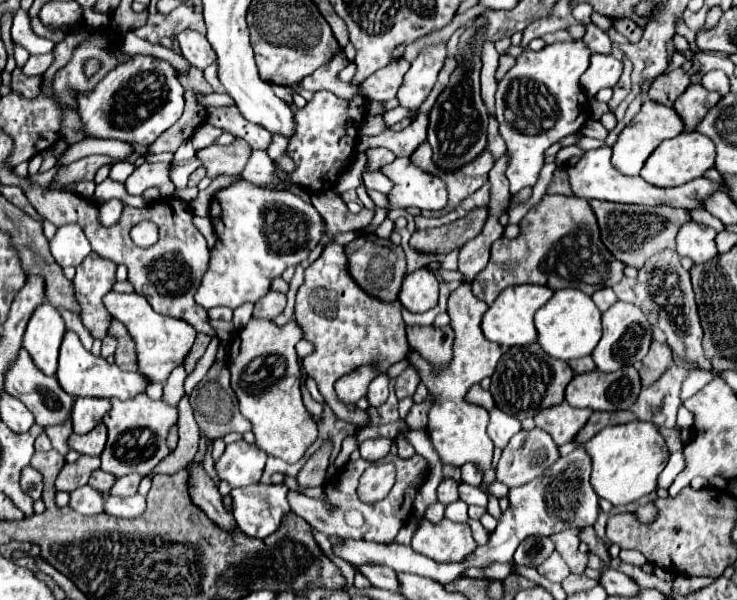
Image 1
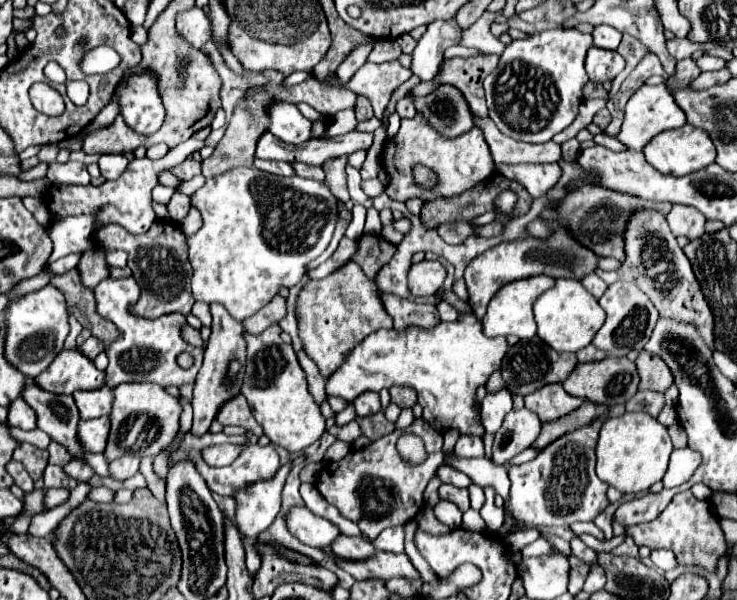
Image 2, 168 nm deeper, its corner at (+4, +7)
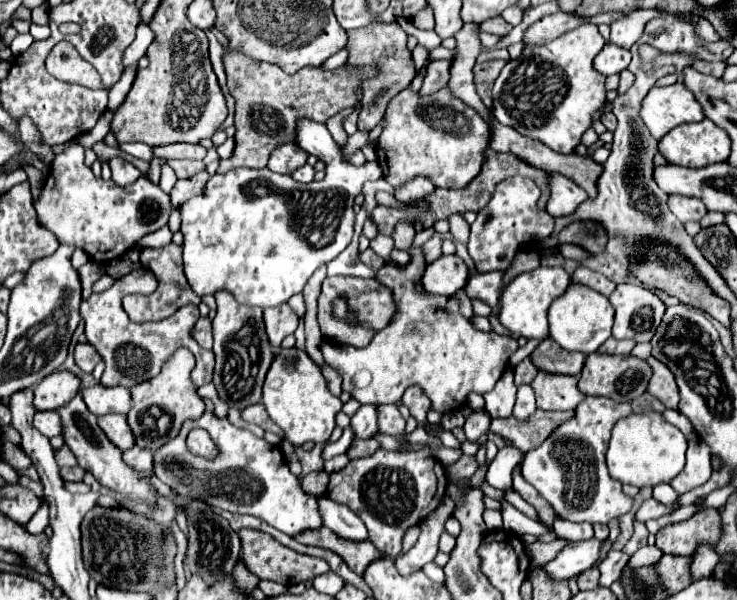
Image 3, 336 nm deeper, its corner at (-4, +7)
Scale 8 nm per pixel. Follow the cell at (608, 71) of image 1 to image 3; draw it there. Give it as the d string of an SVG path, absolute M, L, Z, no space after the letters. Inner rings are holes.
M606 43L604 49L594 57L594 69L604 75L620 73L628 67L628 63L630 63L630 51L614 43Z

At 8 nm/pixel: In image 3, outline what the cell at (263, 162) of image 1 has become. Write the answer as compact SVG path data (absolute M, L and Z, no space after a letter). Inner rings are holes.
M302 165L300 169L296 169L292 173L292 179L298 183L310 183L310 181L314 181L314 169L310 165Z

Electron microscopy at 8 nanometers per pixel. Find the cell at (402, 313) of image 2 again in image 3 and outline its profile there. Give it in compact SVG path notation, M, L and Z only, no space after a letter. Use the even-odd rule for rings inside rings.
M326 277L322 283L322 293L318 297L318 325L326 341L336 345L354 345L354 347L366 347L374 333L384 329L394 315L394 299L392 293L380 285L376 279L358 279L358 277ZM344 299L350 307L350 313L354 315L354 321L338 319L332 313L332 301Z

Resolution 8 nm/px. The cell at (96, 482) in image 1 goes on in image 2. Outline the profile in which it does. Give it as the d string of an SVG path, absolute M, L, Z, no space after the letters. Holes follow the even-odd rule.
M72 459L68 465L64 465L64 471L66 471L70 477L78 479L78 481L90 481L92 475L94 475L94 469L92 469L90 465L86 465L86 463L82 463L82 461L76 461L76 459Z

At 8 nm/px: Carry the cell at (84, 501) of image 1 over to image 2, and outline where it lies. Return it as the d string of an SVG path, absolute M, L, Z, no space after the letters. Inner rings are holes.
M46 489L46 509L52 509L56 505L62 505L70 499L70 491L66 489Z

